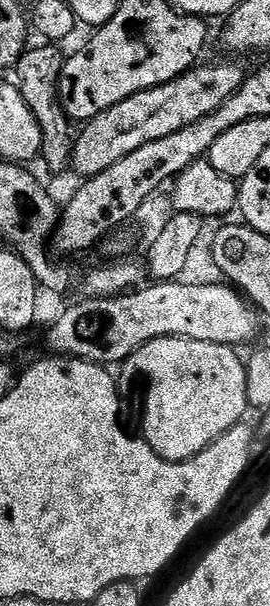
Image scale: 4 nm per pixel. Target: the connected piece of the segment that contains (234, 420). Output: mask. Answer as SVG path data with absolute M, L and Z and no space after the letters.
M154 339L134 351L122 364L121 370L127 379L143 375L147 382L147 396L143 399L143 431L146 439L159 456L174 463L192 459L210 443L215 442L230 427L244 422L243 414L249 411L247 402L247 369L244 360L234 346L226 347L209 341L192 339Z

